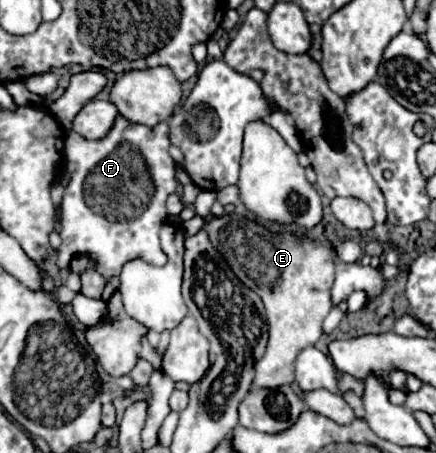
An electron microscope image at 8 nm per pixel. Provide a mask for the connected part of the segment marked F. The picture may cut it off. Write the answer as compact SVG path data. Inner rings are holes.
M121 115L117 117L111 135L103 141L87 141L73 131L65 135L65 169L69 171L69 185L65 187L61 203L61 247L57 249L57 269L65 271L75 255L87 255L93 261L93 269L105 279L119 277L125 263L143 259L145 263L163 267L167 255L159 245L159 227L167 217L165 201L177 189L175 161L169 155L169 123L163 121L155 127L143 127L127 123ZM89 175L89 205L85 203L85 179Z

